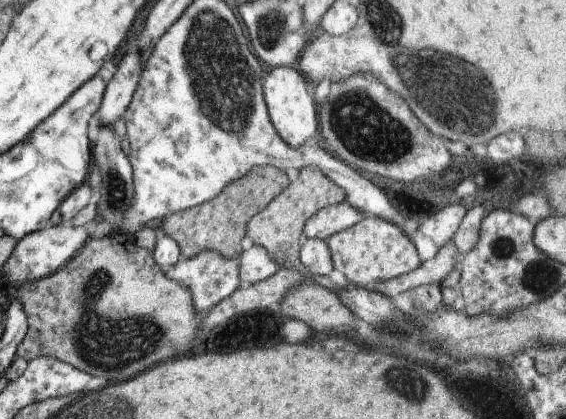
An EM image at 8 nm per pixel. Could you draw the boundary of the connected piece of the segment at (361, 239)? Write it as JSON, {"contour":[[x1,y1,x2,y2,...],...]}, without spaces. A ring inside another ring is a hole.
{"contour":[[365,216,361,221,325,239,332,269,341,273,350,285,373,288,377,283,405,275,419,264,419,257,410,237,391,221]]}

